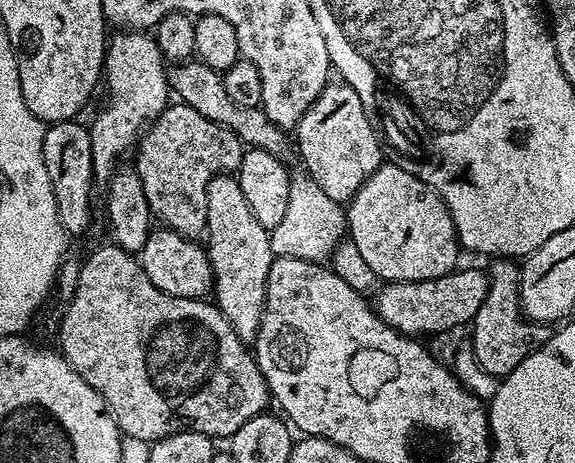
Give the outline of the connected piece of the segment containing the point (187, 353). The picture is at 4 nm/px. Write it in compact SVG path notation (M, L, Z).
M106 244L100 249L93 250L88 255L87 262L84 260L80 264L75 290L69 294L68 301L71 302L68 303L67 310L63 313L63 322L59 325L59 341L63 344L61 346L63 356L105 399L107 408L111 410L111 414L119 425L120 434L148 443L160 441L162 437L168 437L174 433L188 431L204 433L206 437L212 439L218 439L218 437L230 439L235 433L235 429L241 427L241 423L249 423L251 417L256 417L257 414L264 412L269 405L267 381L263 378L263 372L259 370L259 365L249 352L248 346L237 335L237 331L233 331L229 319L225 319L225 315L219 310L218 305L198 297L174 297L153 287L149 275L145 275L142 264L132 254L124 251L117 244Z

